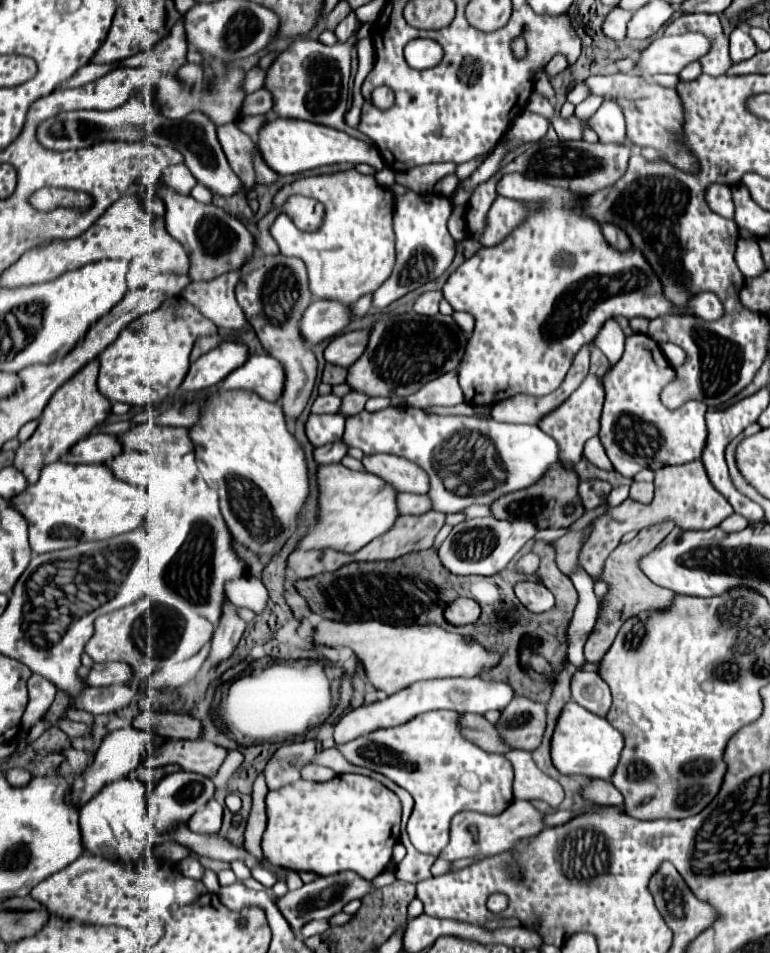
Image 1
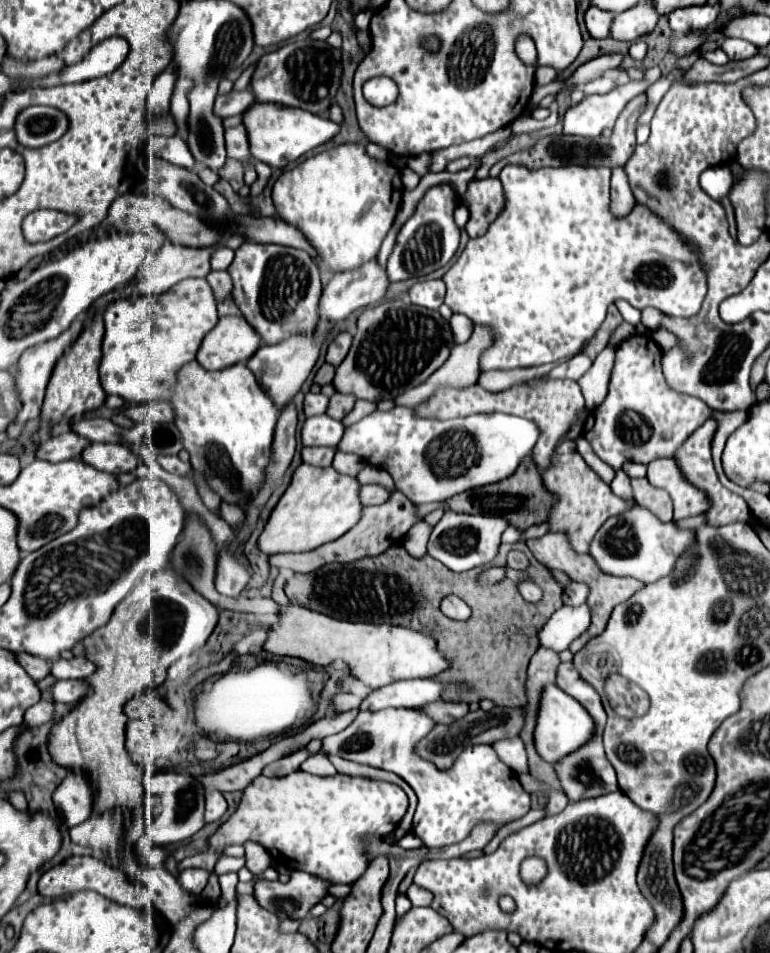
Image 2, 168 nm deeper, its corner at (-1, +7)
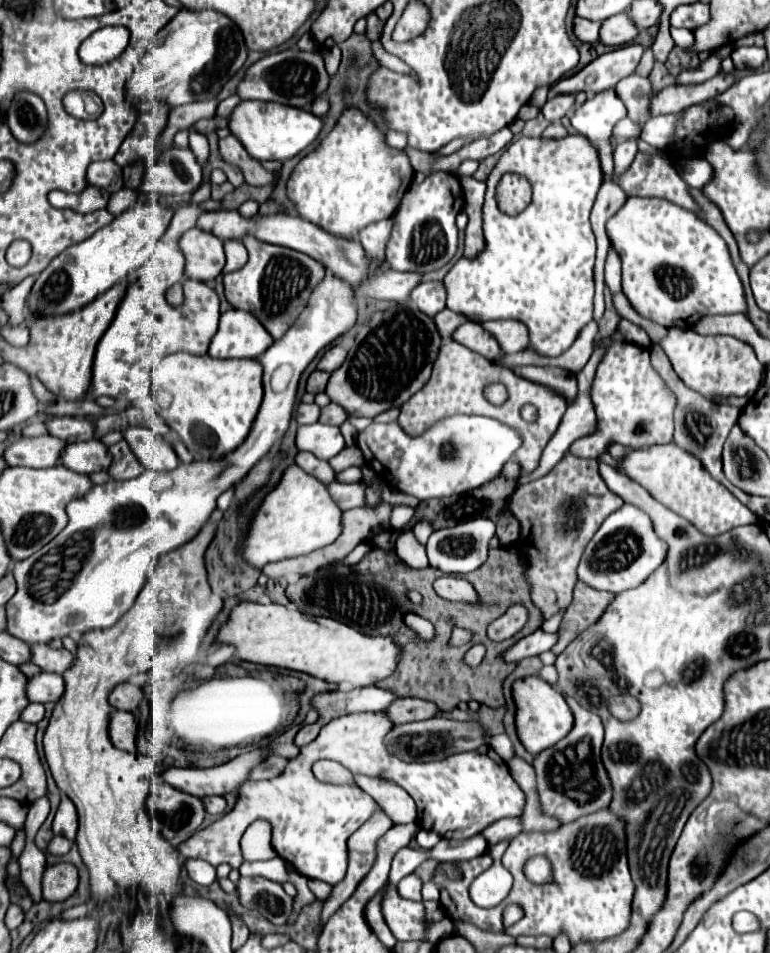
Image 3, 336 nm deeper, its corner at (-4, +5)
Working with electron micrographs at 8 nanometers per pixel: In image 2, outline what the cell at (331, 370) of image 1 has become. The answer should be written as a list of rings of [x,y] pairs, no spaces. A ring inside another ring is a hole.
[[[323,363],[323,367],[321,367],[321,369],[317,371],[317,375],[315,375],[315,383],[319,383],[319,385],[331,383],[333,377],[335,377],[335,367],[329,365],[329,363]]]

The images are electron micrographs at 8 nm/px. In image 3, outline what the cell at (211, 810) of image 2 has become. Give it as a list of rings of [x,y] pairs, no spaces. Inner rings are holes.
[[[204,797],[202,803],[206,807],[206,813],[210,813],[210,815],[224,815],[224,811],[226,811],[224,797]]]

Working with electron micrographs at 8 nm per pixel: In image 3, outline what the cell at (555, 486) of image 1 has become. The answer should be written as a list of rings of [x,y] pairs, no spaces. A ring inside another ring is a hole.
[[[512,459],[508,461],[500,475],[494,477],[492,481],[488,481],[486,485],[480,485],[478,489],[470,491],[470,493],[464,493],[460,497],[446,497],[446,499],[430,499],[430,501],[422,501],[418,507],[416,507],[416,513],[414,513],[414,519],[402,527],[402,529],[392,529],[392,531],[382,531],[374,537],[374,545],[376,547],[382,547],[384,551],[394,551],[396,549],[396,539],[402,531],[412,531],[412,527],[418,523],[418,521],[428,521],[432,525],[432,529],[442,529],[442,527],[450,527],[450,525],[458,525],[462,521],[468,521],[468,519],[474,519],[474,517],[486,517],[486,519],[492,519],[494,525],[496,525],[496,537],[500,539],[502,547],[510,547],[518,541],[518,535],[520,535],[520,525],[518,521],[512,517],[512,513],[506,509],[506,497],[510,495],[510,491],[516,489],[516,479],[520,475],[520,465]]]

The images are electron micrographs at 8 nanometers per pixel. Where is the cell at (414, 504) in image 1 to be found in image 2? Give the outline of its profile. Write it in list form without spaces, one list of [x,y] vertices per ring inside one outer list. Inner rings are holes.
[[[363,485],[361,487],[361,499],[365,505],[381,505],[391,497],[393,489],[387,489],[383,485]]]

